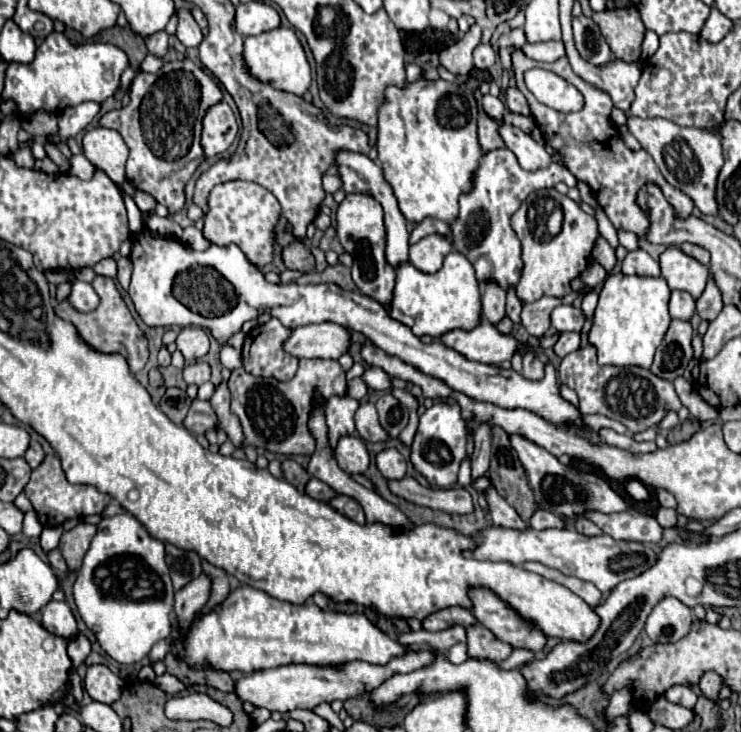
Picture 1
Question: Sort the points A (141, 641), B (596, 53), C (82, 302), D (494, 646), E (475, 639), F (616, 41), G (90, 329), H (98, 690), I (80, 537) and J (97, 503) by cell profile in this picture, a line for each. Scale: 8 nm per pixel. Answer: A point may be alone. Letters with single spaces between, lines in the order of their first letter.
A
B
C
D E
F
G
H
I
J

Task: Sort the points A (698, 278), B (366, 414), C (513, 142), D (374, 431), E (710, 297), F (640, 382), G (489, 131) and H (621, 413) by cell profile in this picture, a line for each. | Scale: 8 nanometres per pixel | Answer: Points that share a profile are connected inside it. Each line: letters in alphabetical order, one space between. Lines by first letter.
A
B D
C
E
F H
G

